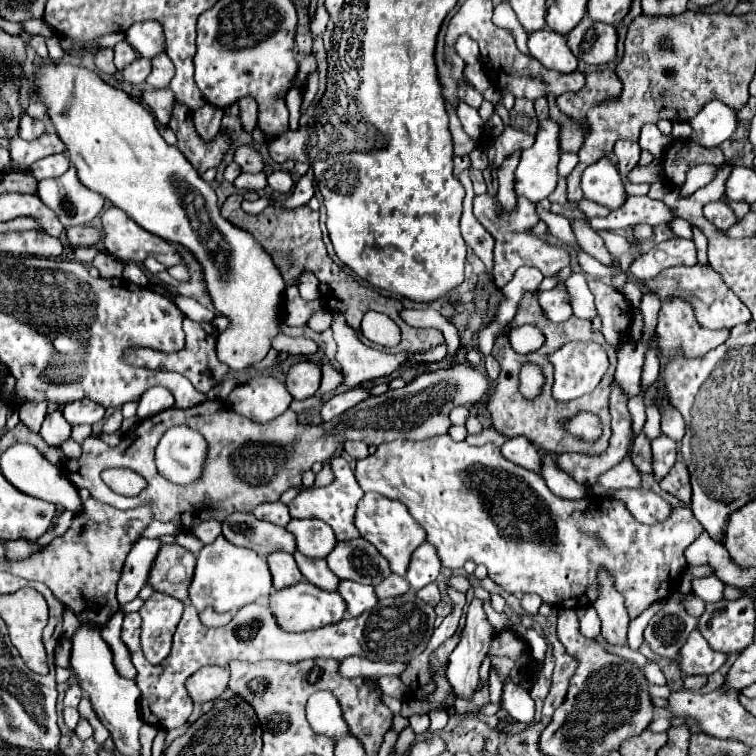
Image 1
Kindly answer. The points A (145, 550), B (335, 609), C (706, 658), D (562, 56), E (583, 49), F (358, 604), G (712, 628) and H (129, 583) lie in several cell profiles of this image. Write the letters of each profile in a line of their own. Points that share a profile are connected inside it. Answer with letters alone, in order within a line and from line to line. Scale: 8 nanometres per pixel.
A H
B
C
D
E
F
G

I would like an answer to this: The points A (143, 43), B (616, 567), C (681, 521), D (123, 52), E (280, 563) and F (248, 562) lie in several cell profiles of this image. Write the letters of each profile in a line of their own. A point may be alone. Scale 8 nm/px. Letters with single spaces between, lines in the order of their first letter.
A
B C
D
E
F

